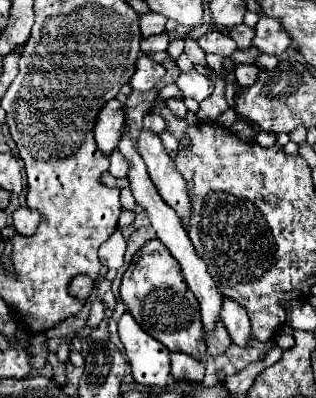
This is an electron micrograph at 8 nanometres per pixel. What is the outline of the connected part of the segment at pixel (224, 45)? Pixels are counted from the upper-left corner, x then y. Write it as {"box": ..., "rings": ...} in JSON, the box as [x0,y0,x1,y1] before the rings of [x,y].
{"box":[197,31,237,57],"rings":[[[209,31],[209,33],[201,35],[197,39],[197,43],[205,53],[217,53],[221,57],[229,57],[237,49],[233,39],[229,35],[225,35],[225,33],[219,33],[219,31]]]}

